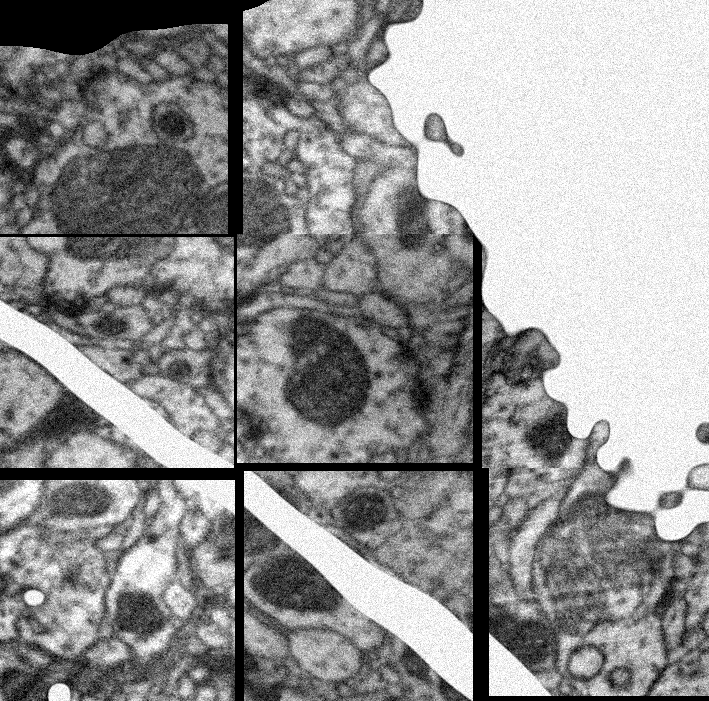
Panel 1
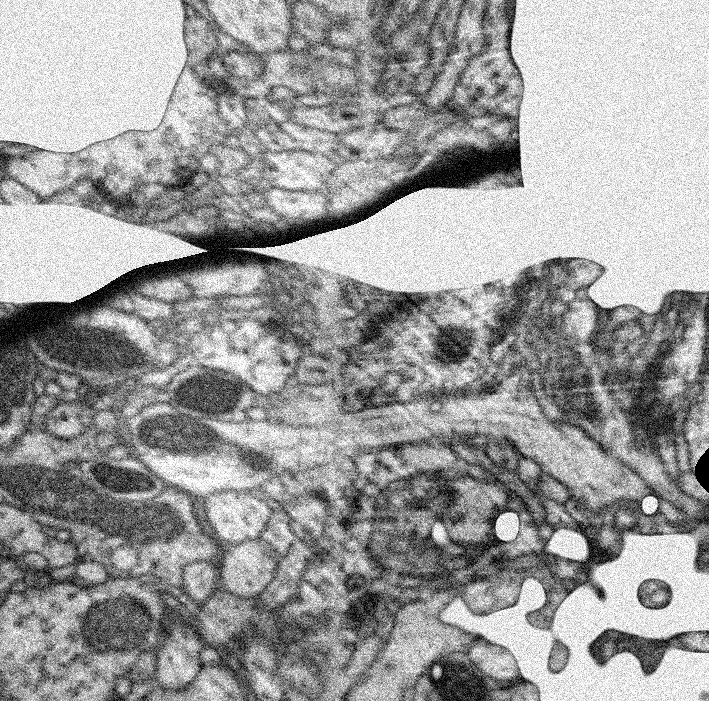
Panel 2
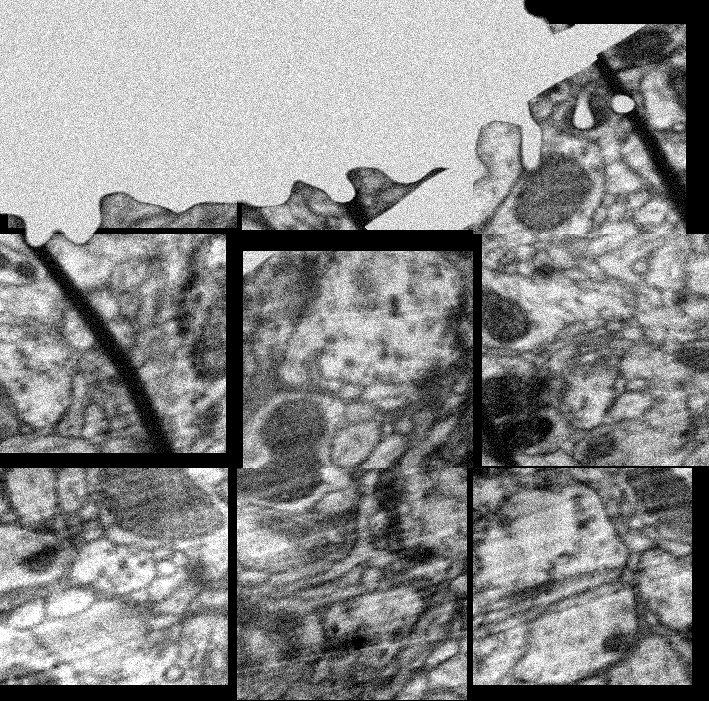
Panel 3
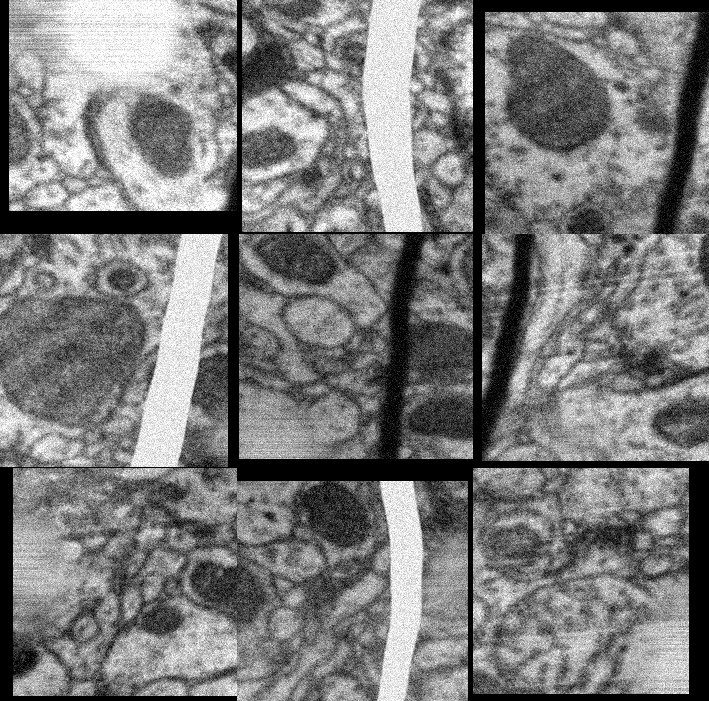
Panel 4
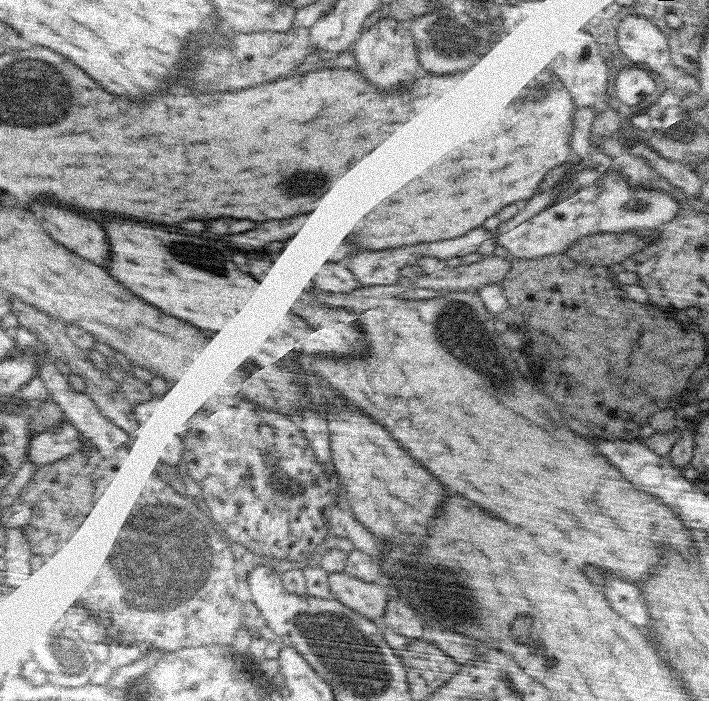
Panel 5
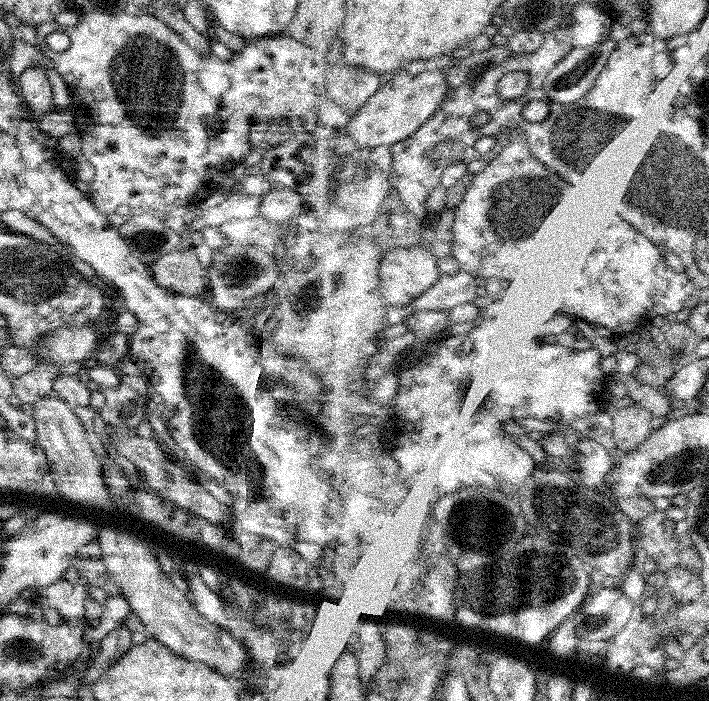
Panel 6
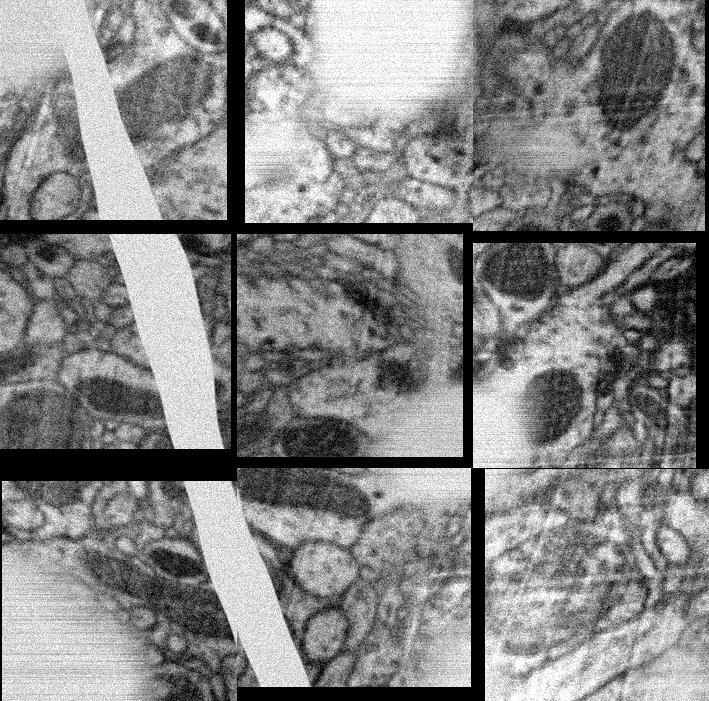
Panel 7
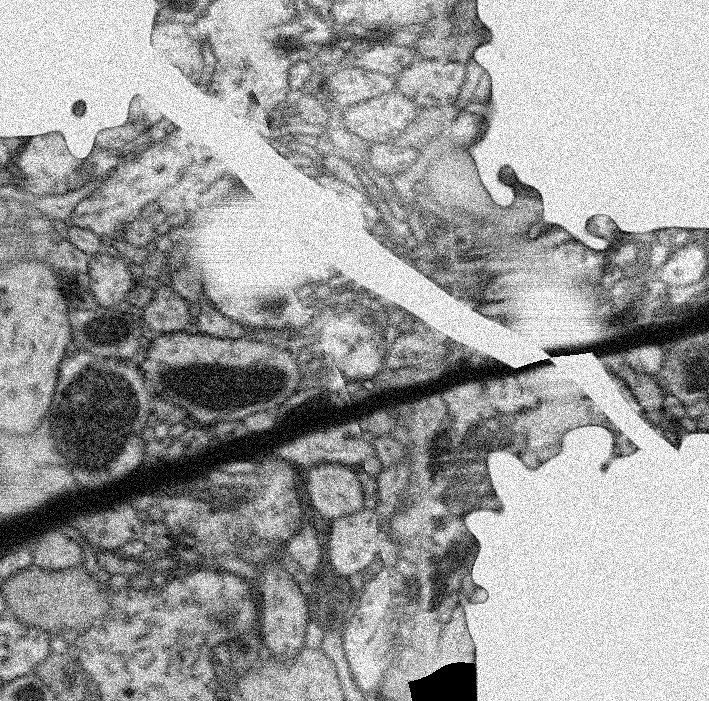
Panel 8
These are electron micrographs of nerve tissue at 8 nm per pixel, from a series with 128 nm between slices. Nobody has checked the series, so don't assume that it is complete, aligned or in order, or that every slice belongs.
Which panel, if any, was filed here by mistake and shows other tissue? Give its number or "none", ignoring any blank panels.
5

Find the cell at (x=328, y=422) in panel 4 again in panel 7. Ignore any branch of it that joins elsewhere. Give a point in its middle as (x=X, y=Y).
(x=325, y=636)

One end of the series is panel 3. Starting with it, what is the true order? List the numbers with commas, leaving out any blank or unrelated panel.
3, 8, 2, 7, 6, 1, 4

